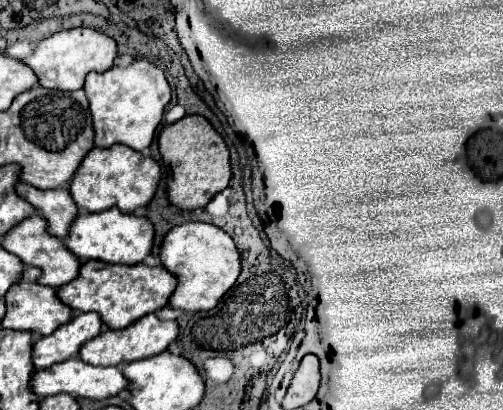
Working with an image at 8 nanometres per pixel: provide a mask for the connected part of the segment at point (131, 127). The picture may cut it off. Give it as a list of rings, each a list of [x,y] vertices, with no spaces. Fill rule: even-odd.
[[[134,60],[126,68],[110,68],[108,72],[90,72],[84,90],[88,92],[90,112],[96,132],[96,146],[110,148],[114,144],[130,146],[142,152],[154,140],[154,132],[162,120],[164,108],[170,102],[170,86],[164,72],[148,60]]]

